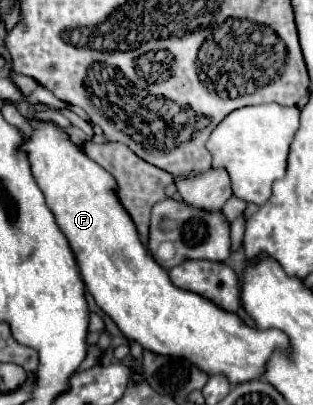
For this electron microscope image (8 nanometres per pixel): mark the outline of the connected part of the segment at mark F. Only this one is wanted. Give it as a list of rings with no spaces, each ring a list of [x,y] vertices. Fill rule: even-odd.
[[[28,118],[28,124],[32,136],[24,138],[20,150],[28,156],[32,176],[44,192],[58,228],[68,238],[88,292],[128,340],[156,354],[186,358],[208,376],[224,374],[230,384],[262,376],[270,354],[276,348],[288,350],[284,332],[246,326],[236,314],[224,312],[194,292],[176,288],[168,272],[140,242],[130,214],[118,202],[114,176],[90,160],[54,122]]]

